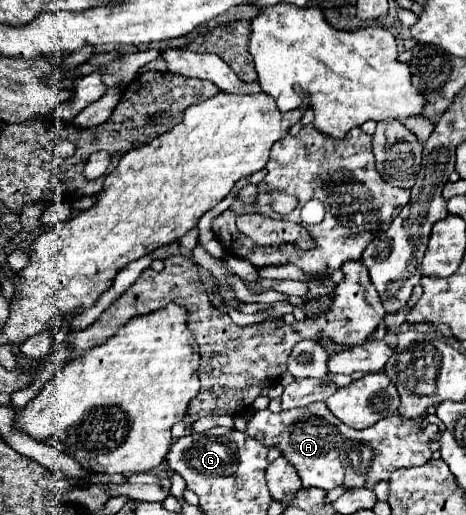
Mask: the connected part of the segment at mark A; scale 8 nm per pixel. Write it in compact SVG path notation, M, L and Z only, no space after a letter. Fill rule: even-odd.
M312 403L308 407L280 411L280 413L272 413L266 409L266 411L256 411L252 415L252 419L248 421L246 433L250 437L258 439L266 447L280 449L280 453L288 459L288 463L292 463L292 467L296 467L296 473L302 479L304 489L308 489L308 487L318 487L324 491L330 491L336 487L374 489L376 483L388 481L392 471L396 471L400 467L408 467L408 465L424 465L432 459L432 451L430 451L432 439L428 437L428 431L420 427L420 421L404 419L398 413L394 413L392 417L380 419L376 425L372 425L368 429L358 431L358 429L344 425L338 417L334 417L332 411L326 407L326 403Z

